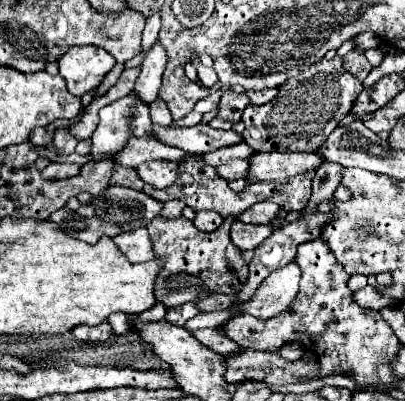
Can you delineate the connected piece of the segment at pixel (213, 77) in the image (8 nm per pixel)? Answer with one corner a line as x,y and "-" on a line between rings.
193,56
190,62
196,67
198,77
202,85
209,88
216,84
216,82
218,81
218,77
215,70
212,67
203,66
199,61
198,56

